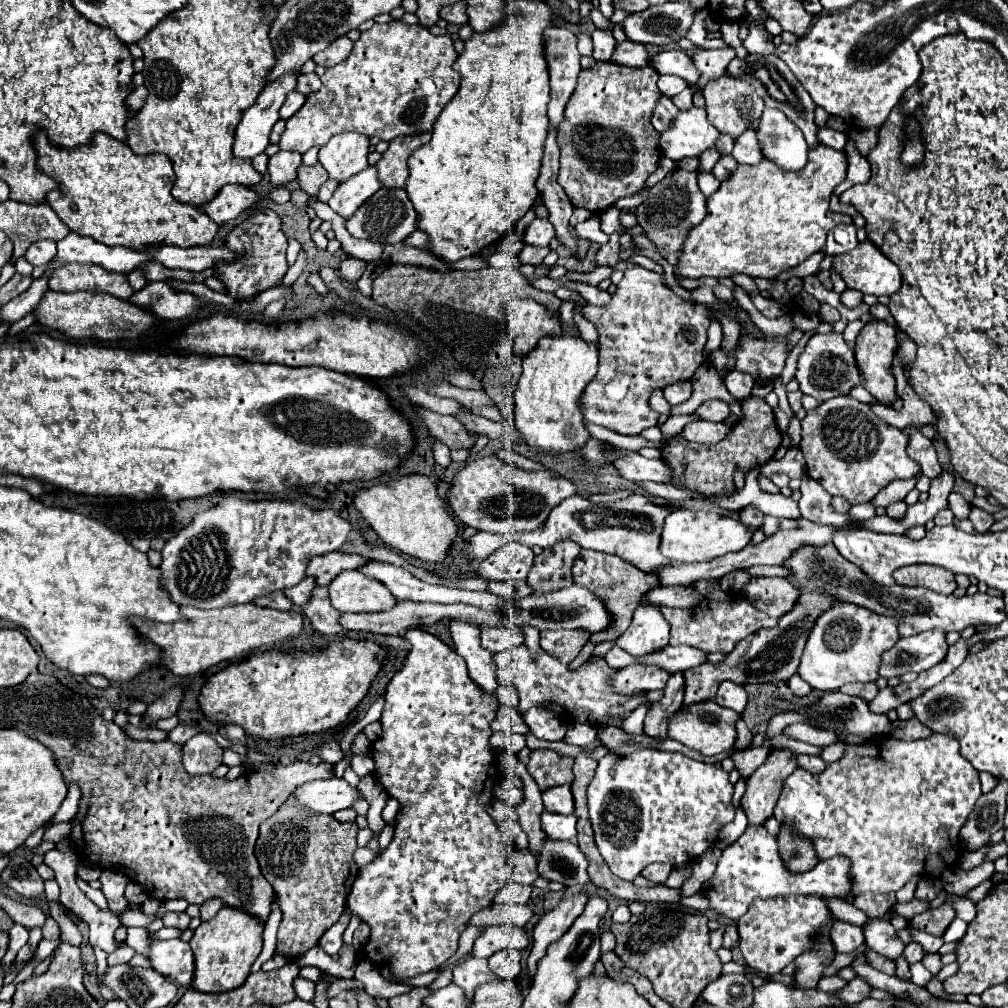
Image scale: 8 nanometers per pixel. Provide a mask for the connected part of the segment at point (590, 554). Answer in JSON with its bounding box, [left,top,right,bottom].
[573,550,657,644]

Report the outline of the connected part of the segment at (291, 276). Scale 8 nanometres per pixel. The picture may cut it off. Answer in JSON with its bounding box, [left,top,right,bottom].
[283,252,307,286]

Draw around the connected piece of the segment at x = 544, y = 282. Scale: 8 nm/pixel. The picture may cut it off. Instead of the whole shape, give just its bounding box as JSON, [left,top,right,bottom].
[532,276,569,292]

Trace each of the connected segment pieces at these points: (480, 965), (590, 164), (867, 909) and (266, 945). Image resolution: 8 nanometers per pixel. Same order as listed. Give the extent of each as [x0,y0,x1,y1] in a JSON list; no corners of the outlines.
[[453,958,493,998],[557,62,661,212],[853,892,895,918],[251,900,282,973]]

